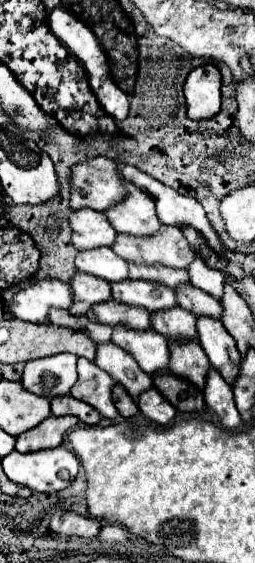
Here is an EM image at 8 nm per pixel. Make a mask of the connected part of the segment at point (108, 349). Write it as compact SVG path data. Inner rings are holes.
M102 342L96 346L96 366L106 370L114 382L122 384L132 398L136 398L140 392L152 388L152 378L136 366L134 358L130 354L124 354L114 342Z

